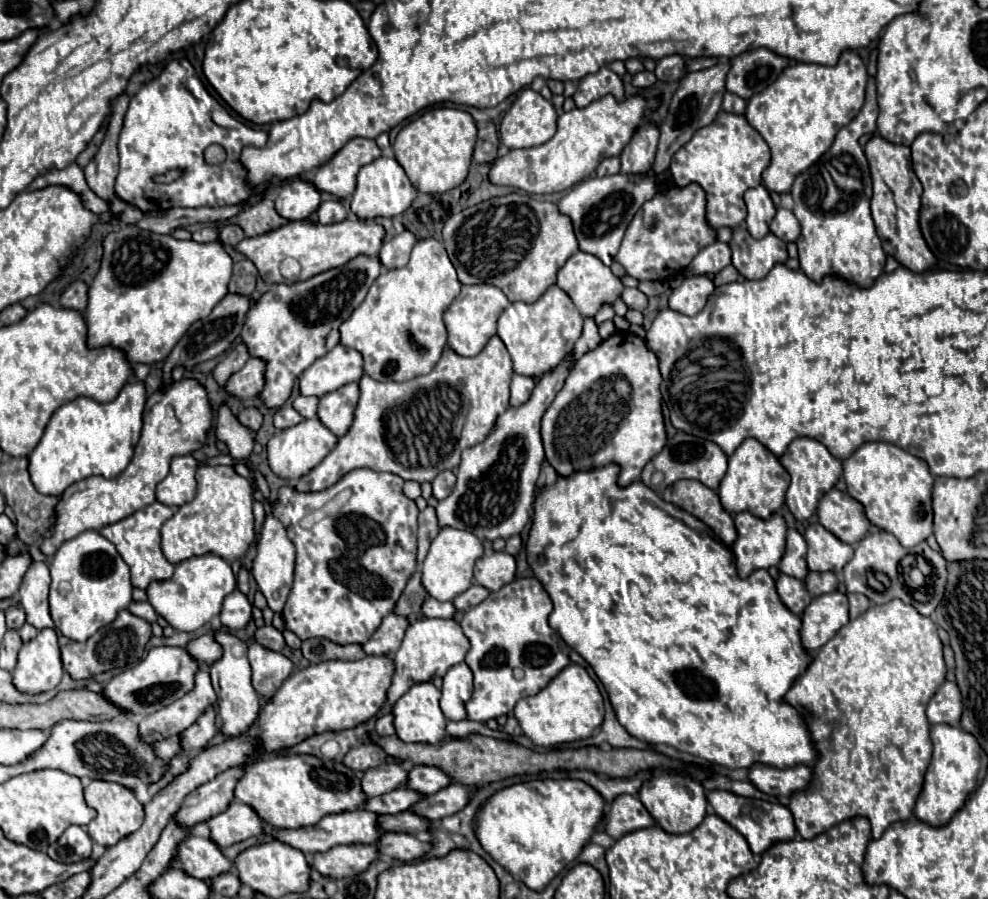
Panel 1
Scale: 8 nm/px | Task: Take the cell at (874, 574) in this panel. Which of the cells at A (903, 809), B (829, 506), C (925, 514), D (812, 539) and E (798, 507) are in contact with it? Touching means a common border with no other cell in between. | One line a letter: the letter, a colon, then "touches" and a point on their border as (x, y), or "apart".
A: touches (904, 602)
B: touches (862, 538)
C: touches (897, 538)
D: touches (847, 562)
E: apart

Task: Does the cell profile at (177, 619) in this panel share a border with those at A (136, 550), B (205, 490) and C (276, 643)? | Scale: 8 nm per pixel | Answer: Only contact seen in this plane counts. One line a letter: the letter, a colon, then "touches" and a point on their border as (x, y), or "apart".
A: touches (162, 579)
B: touches (203, 554)
C: apart

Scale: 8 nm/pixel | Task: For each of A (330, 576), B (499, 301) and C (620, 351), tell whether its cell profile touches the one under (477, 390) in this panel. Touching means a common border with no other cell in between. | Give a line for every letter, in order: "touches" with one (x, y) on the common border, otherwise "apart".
A: touches (345, 474)
B: touches (470, 356)
C: apart

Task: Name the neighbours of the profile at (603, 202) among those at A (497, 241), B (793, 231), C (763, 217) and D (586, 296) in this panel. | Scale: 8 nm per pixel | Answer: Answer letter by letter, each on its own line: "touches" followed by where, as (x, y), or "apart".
A: touches (571, 223)
B: apart
C: apart
D: touches (595, 256)

